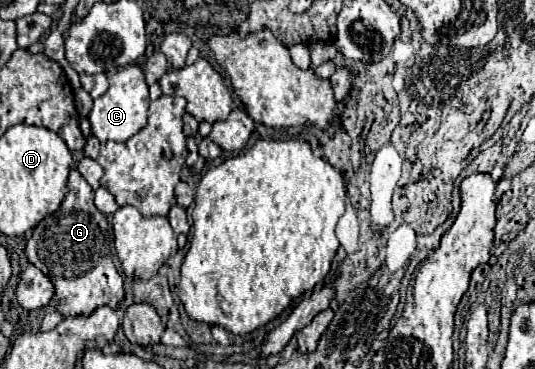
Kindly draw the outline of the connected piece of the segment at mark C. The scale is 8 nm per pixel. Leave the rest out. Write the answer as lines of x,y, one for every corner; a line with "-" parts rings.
129,64
125,68
121,68
117,74
113,74
109,78
109,90
93,100
93,108
89,112
89,122
91,122
91,132
99,138
95,138
93,134
87,136
87,146
85,146
85,156
89,158
97,158
99,156
99,142
121,142
121,140
129,140
129,136
137,134
145,124
147,124
147,110
149,110
149,88
145,82
145,74
139,66

